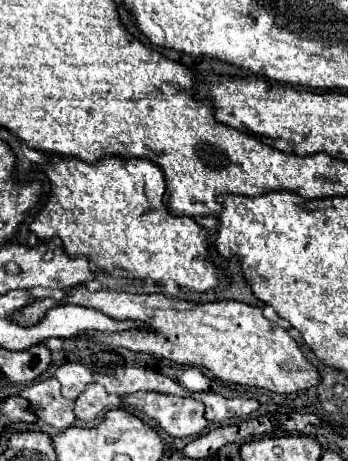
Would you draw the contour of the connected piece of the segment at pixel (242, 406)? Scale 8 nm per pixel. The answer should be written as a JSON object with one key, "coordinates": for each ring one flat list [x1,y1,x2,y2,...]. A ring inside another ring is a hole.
{"coordinates":[[201,392,199,398,205,404,205,410,209,414,205,414,205,418,209,422,217,422,223,424,231,418,243,418,249,416,253,410,259,408,257,400,245,400,245,398,235,398,235,400,227,400,215,392],[255,404,255,406,253,406]]}

